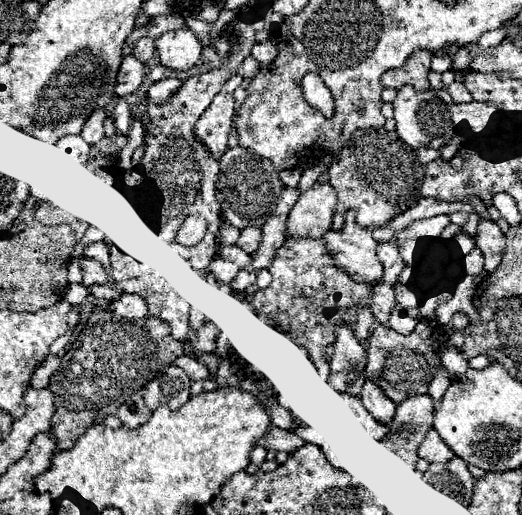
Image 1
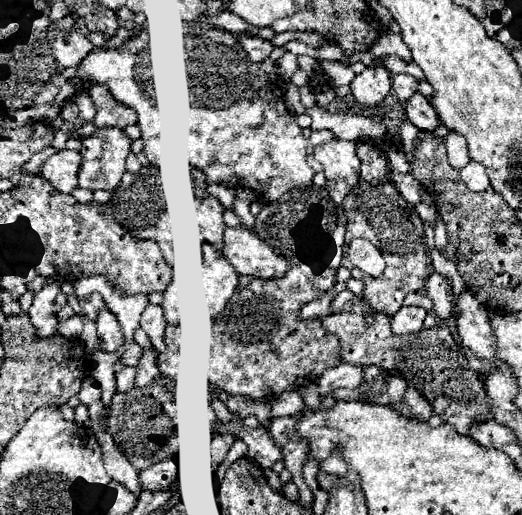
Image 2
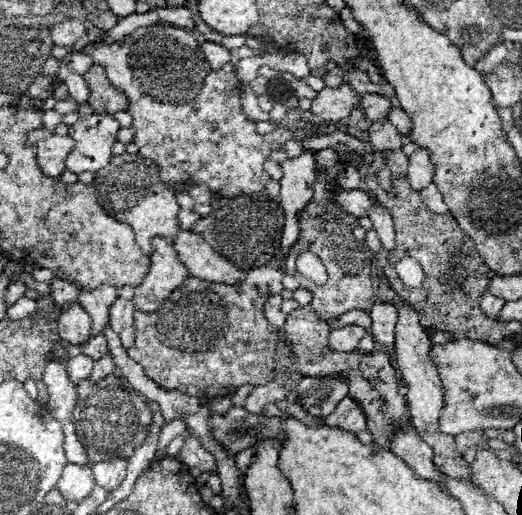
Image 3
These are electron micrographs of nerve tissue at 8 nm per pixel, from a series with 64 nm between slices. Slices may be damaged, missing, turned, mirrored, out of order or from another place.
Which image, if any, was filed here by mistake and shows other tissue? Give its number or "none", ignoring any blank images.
none

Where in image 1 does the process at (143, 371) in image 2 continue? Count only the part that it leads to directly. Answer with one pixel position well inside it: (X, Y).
(383, 300)

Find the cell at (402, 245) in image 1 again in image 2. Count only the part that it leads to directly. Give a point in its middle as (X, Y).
(128, 310)

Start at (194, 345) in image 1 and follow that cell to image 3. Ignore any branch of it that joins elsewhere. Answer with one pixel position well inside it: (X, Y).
(207, 339)

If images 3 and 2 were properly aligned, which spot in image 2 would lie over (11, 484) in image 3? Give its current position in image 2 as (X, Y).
(54, 506)

